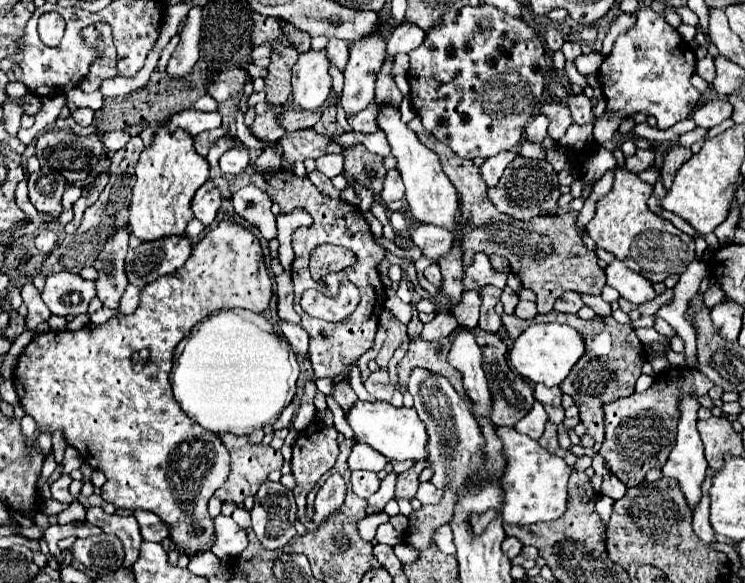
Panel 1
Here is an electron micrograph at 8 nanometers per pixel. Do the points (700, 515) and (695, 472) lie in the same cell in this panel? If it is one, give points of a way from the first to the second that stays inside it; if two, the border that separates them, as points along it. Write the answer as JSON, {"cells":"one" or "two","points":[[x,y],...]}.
{"cells":"two","points":[[692,510],[694,510],[694,508],[697,506],[699,502],[699,499],[702,497],[702,484],[705,480],[706,474],[709,472]]}

